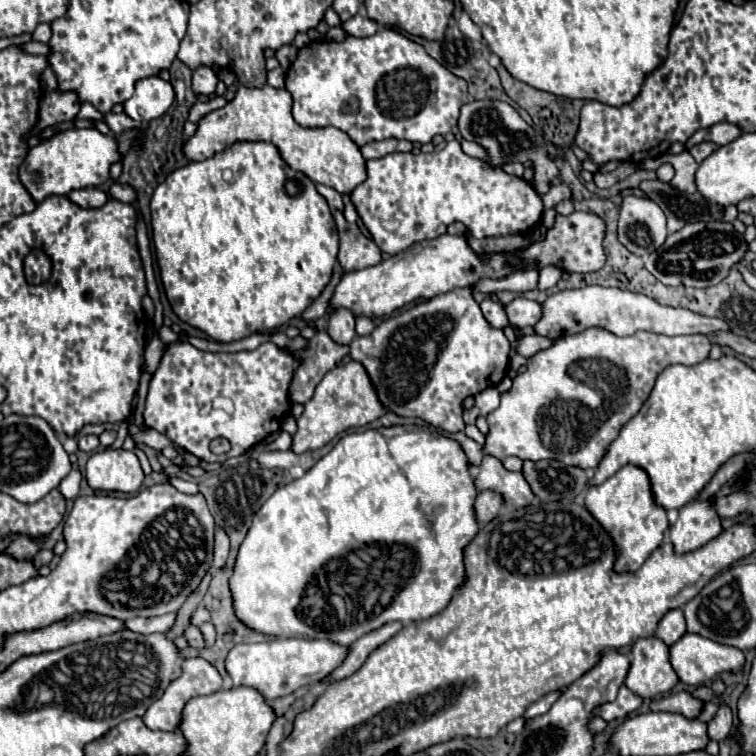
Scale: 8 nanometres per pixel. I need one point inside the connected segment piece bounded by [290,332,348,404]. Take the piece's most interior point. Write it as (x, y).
(321, 354)

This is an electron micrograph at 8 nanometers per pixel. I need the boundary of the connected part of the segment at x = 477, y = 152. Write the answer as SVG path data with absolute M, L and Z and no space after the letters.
M463 139L461 141L461 147L464 153L468 154L469 156L485 160L487 157L486 150L481 147L477 142L467 141Z

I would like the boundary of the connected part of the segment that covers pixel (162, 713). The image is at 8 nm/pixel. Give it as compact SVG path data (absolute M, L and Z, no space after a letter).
M196 656L196 658L184 658L180 676L168 684L168 688L164 690L164 694L156 702L152 702L148 706L148 710L142 716L142 720L144 720L144 724L150 730L174 732L174 728L178 728L178 712L182 712L182 704L186 704L186 700L190 700L194 696L204 696L204 694L218 692L220 688L222 688L222 676L218 674L218 670L210 662L206 662L200 656Z

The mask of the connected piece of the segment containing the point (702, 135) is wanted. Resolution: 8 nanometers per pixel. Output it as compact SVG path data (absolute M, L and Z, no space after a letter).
M720 122L720 124L714 124L714 126L710 126L710 128L702 128L702 130L698 130L692 138L690 138L690 142L692 144L696 144L696 142L702 142L702 140L712 140L714 144L718 144L718 146L724 146L724 144L730 144L734 138L738 138L742 134L742 130L738 128L738 126L734 126L734 124L728 124L728 122Z

